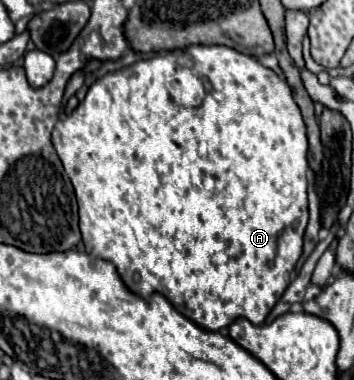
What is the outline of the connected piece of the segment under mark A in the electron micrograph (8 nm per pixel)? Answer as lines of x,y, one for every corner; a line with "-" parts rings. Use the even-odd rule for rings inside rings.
196,44
182,50
162,52
98,78
90,86
84,102
56,124
52,130
52,142
76,192
86,252
112,262
134,294
148,298
152,292
160,292
180,314
204,330
222,330
236,318
246,318
252,324
262,324
266,320
268,312
290,284
290,270
294,270
302,254
304,228
308,222
308,140
302,114
286,80
262,66
256,58
240,54
228,46
-
186,56
190,58
190,66
182,64

